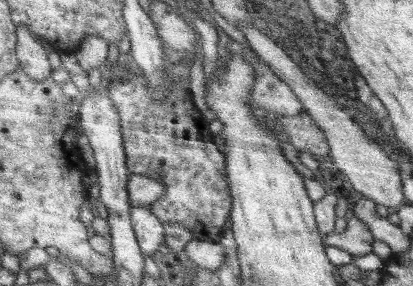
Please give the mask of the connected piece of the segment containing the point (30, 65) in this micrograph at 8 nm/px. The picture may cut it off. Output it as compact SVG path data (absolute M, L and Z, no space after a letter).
M26 24L18 28L17 53L22 67L28 72L31 80L44 82L56 72L51 63L48 50L38 40L36 32L30 30Z

